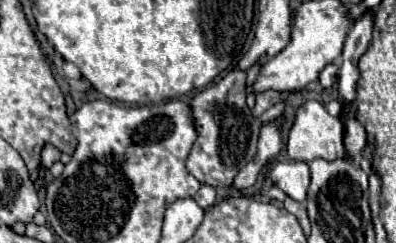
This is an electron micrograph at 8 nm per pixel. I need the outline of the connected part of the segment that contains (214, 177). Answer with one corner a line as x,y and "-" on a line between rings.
229,71
219,83
199,91
191,101
191,117
197,139
187,157
187,171
211,187
229,187
237,175
257,153
261,125
245,103
245,73

